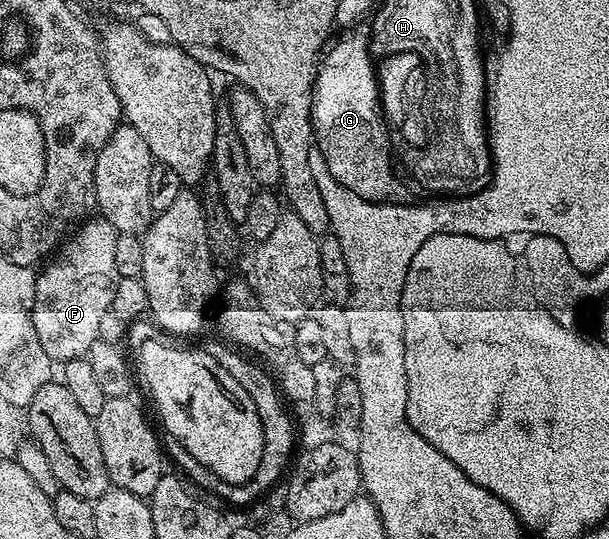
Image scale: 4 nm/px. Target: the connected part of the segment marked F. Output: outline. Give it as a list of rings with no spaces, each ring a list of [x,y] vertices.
[[[94,216],[86,220],[37,273],[33,326],[50,361],[64,363],[76,357],[84,357],[91,343],[102,336],[101,324],[105,321],[105,313],[107,317],[112,310],[115,287],[119,280],[115,271],[117,235],[117,228],[107,218]]]

